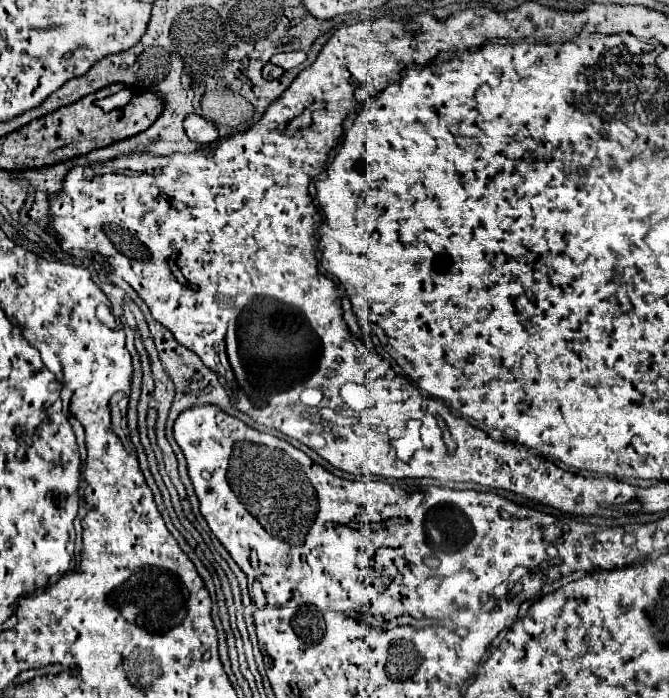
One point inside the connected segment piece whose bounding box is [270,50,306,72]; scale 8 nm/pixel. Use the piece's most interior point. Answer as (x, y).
(288, 60)

